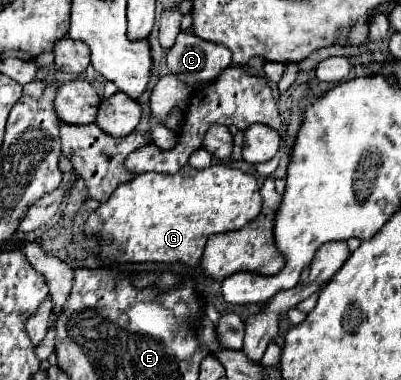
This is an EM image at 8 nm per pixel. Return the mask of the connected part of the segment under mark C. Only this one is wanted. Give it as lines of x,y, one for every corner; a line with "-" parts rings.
179,32
175,44
167,50
167,68
187,86
203,80
215,80
231,64
231,52
225,46
205,42
195,34

